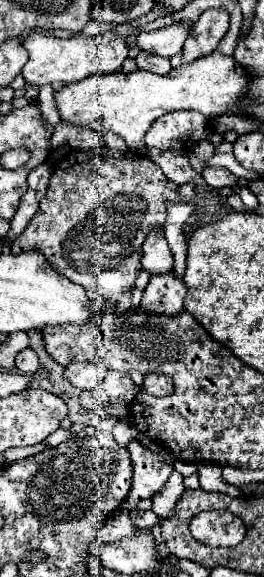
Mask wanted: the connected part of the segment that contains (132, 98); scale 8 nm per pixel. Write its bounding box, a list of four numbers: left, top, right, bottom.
[54,52,248,154]

